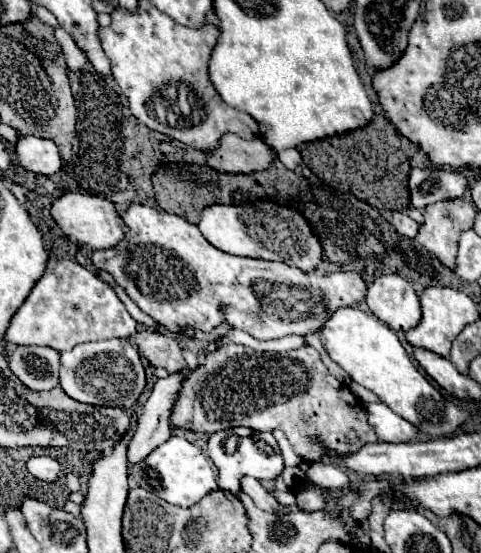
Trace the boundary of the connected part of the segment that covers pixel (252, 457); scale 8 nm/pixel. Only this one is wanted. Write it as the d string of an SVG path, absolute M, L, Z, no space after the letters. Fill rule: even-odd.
M247 427L217 431L209 437L209 457L219 469L219 487L233 495L239 493L239 479L243 475L257 477L259 481L273 481L285 469L281 449L271 433L261 433Z

